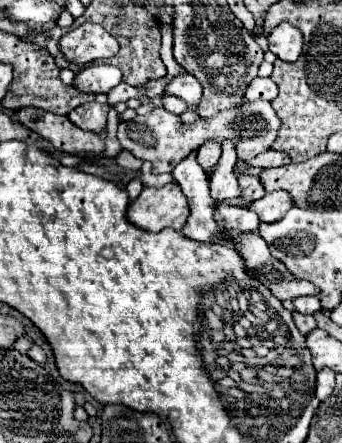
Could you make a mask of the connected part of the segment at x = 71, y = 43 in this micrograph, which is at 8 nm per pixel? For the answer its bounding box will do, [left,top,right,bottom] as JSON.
[60,23,118,65]

